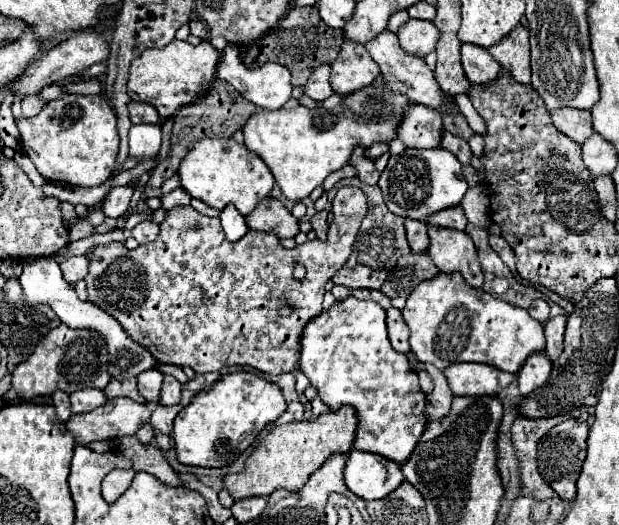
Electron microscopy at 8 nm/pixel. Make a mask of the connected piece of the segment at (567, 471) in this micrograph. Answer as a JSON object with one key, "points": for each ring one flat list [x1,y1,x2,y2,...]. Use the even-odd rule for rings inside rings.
{"points":[[575,419,563,421,555,425,541,441,539,441,539,453,537,453,537,463,539,463,539,473,543,479,555,489,555,493,563,501,573,501,575,499,575,481,581,473,581,465,585,459,585,441,587,441,589,427,587,423,579,423]]}

